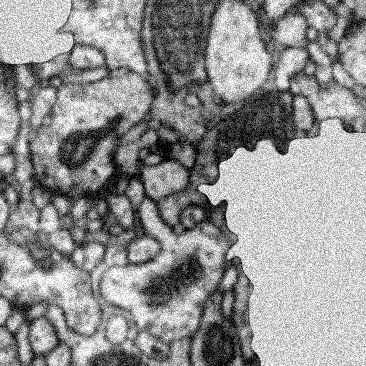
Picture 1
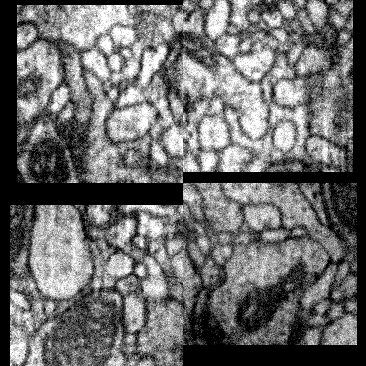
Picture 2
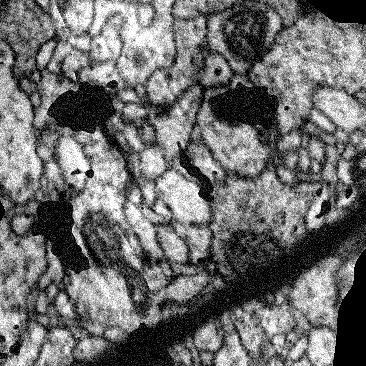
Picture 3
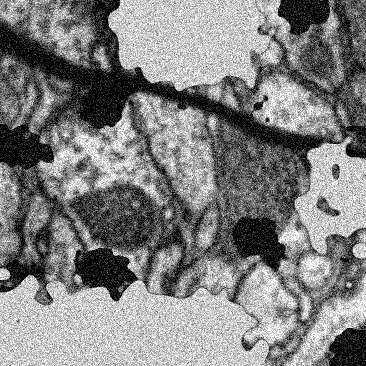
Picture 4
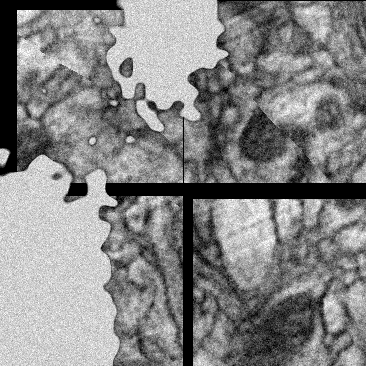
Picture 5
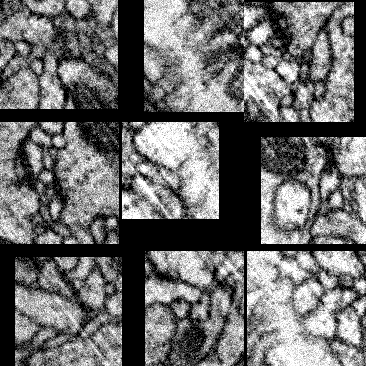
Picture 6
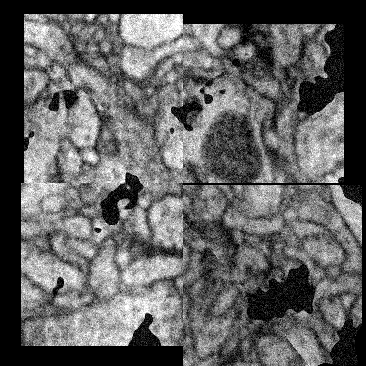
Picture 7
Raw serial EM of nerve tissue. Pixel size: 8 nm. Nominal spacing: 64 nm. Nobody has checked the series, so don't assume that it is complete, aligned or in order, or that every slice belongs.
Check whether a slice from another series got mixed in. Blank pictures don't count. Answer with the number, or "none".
4

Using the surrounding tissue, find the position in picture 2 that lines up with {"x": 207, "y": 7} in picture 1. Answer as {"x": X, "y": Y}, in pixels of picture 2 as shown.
{"x": 34, "y": 212}

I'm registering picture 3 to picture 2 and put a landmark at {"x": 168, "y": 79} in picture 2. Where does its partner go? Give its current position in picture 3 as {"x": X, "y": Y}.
{"x": 361, "y": 154}

